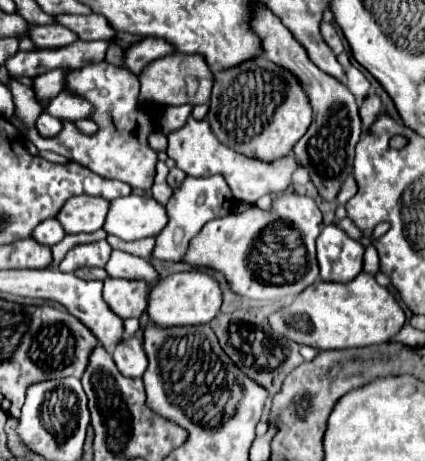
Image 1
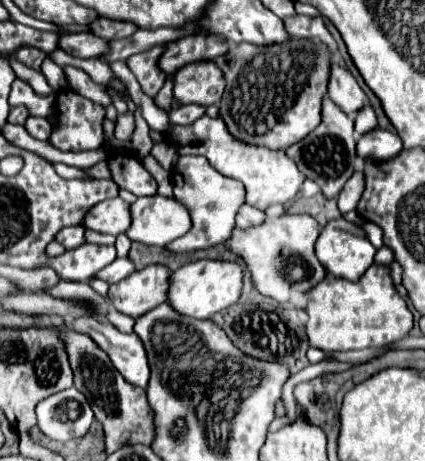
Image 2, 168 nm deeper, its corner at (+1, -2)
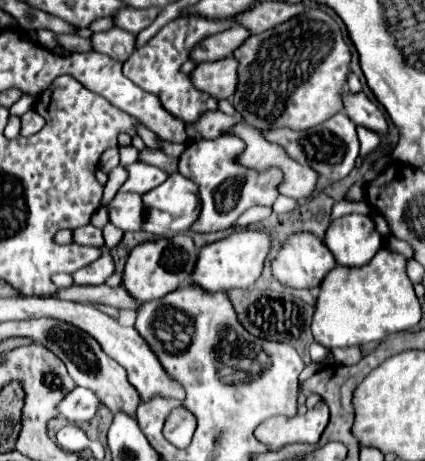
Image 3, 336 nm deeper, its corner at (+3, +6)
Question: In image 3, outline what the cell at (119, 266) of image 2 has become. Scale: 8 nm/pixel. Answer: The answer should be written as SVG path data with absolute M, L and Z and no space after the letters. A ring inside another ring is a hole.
M103 250L101 258L97 258L93 264L77 270L73 274L75 284L103 284L105 278L109 278L115 272L115 262L107 250Z

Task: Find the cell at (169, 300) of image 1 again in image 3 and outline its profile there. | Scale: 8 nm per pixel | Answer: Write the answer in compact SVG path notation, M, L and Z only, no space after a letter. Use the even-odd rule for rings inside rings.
M261 230L235 232L225 240L201 248L195 272L191 274L191 282L199 284L205 292L229 292L235 288L251 288L263 270L263 260L267 252L269 252L269 236L263 234Z

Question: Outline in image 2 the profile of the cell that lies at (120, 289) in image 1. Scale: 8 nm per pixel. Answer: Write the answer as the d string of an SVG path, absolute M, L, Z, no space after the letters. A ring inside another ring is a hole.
M151 264L133 272L129 278L109 288L113 306L133 318L143 316L155 306L163 304L169 294L169 268L163 264Z

